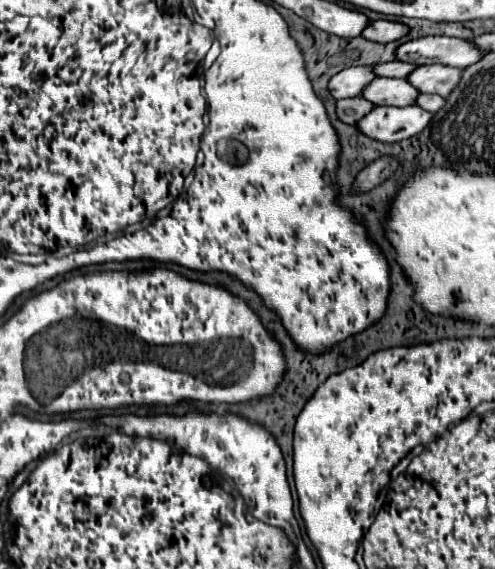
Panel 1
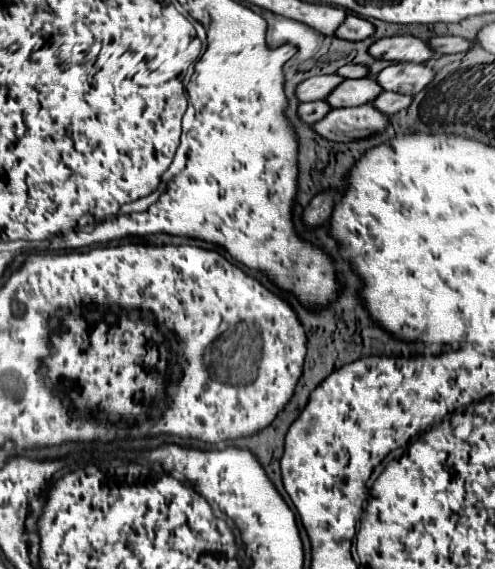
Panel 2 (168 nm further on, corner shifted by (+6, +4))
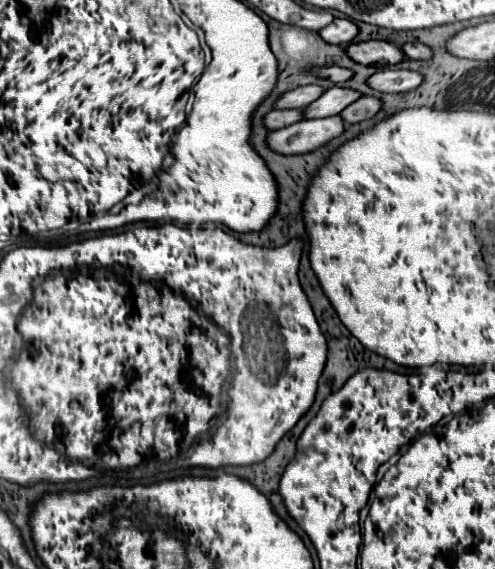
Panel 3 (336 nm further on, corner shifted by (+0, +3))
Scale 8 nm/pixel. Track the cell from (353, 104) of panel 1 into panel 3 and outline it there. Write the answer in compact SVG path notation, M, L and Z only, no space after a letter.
M270 110L262 124L268 128L268 130L276 130L276 128L286 128L290 124L296 124L300 122L302 116L300 116L300 110Z

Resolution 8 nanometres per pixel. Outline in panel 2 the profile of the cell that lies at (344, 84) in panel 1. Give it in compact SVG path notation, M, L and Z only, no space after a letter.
M332 73L332 75L316 75L316 77L310 77L310 79L302 81L298 85L296 93L298 93L298 99L300 101L326 99L342 81L344 81L344 77L340 77L338 73Z

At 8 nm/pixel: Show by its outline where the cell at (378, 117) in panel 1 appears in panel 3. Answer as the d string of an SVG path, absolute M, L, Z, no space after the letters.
M330 116L324 120L300 120L292 126L270 130L266 136L266 144L276 154L306 154L340 136L342 130L344 122L338 116Z

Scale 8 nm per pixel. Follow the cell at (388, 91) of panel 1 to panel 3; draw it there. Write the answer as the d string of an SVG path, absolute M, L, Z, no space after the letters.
M334 86L330 90L326 90L318 100L314 100L312 104L308 104L302 110L302 116L306 120L316 120L316 118L328 118L328 116L336 116L340 114L348 104L356 102L360 98L360 94L356 90L348 90L348 88L340 88Z

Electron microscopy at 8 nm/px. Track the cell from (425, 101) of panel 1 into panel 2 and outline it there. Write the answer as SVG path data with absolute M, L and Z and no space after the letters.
M382 93L372 105L378 107L380 111L386 111L386 113L396 113L396 111L402 111L406 107L410 107L412 103L412 97L408 95L402 95L402 93Z

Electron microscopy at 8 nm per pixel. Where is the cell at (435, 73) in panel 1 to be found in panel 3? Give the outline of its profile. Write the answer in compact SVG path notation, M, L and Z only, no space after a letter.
M382 68L382 70L378 70L376 74L372 74L372 76L366 80L366 84L368 84L372 90L392 94L392 92L410 92L412 88L420 86L420 80L422 80L422 76L420 76L418 72L412 72L412 70Z

